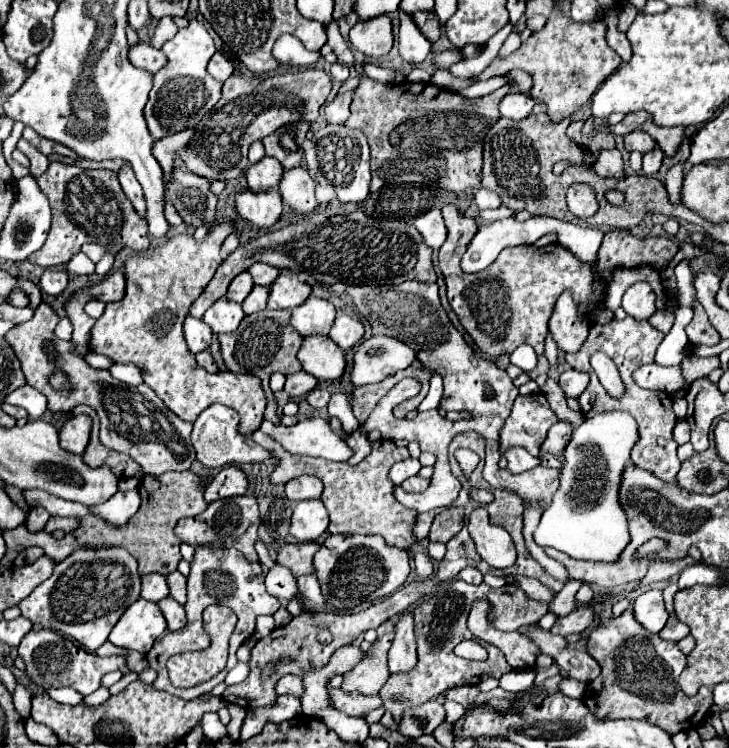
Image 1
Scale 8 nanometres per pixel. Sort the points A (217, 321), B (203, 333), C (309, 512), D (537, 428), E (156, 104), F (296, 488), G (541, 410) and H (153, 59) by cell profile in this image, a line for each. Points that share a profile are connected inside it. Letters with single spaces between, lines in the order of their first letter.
A
B
C
D G
E
F
H

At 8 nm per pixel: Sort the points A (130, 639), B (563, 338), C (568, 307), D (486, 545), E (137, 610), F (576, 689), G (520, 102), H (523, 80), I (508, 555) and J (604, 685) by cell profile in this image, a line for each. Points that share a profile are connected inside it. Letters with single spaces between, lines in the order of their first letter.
A E
B C
D I
F
G
H
J

